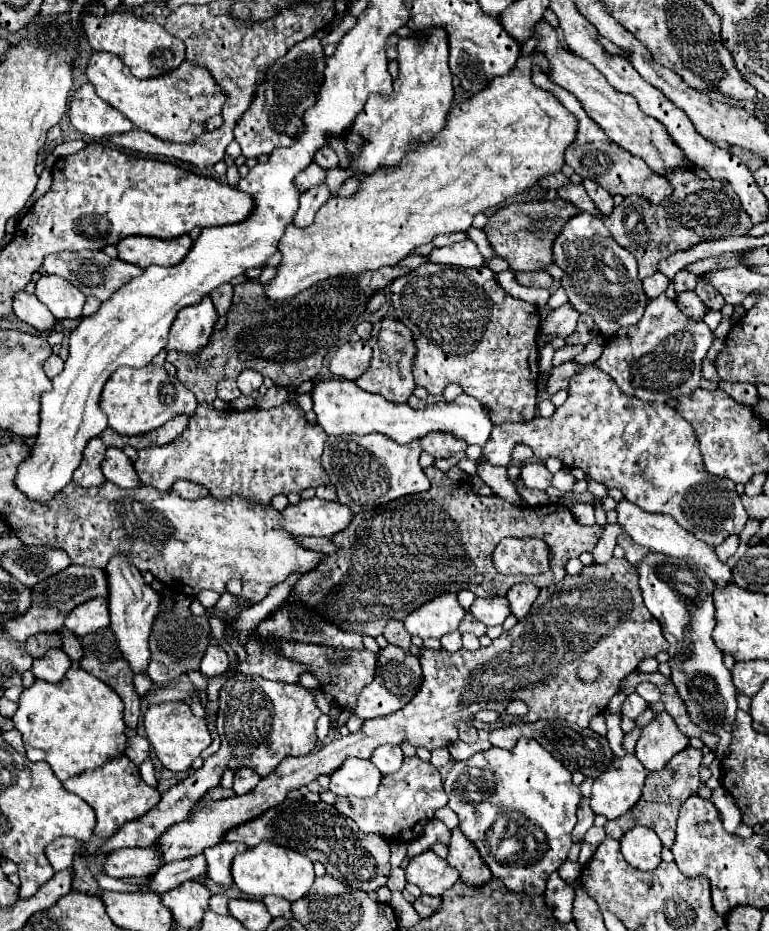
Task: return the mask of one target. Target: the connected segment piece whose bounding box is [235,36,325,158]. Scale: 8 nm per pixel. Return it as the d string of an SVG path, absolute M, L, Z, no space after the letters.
M311 36L295 44L283 58L279 58L265 76L265 82L259 84L257 94L249 110L235 124L235 140L243 148L245 158L257 158L261 154L269 154L277 146L289 146L291 136L301 126L303 112L313 106L317 90L323 82L325 54L321 42Z

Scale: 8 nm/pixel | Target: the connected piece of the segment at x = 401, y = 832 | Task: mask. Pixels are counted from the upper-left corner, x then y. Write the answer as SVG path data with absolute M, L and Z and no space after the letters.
M405 758L399 772L383 776L379 792L373 798L337 798L335 808L337 812L349 816L359 824L363 832L375 832L383 838L395 838L395 840L415 840L421 836L425 824L433 818L435 810L447 804L447 794L443 790L443 780L439 770L429 764L415 758Z

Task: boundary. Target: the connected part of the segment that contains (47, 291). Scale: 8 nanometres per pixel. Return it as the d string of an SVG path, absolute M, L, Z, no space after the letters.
M45 274L37 282L35 296L53 312L57 320L77 320L83 316L83 292L59 276Z

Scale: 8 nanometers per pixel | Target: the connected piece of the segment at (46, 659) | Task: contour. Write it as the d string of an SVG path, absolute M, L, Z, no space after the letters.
M51 648L43 658L33 660L31 672L35 674L35 678L41 678L45 682L61 682L69 668L71 668L71 658L63 650Z

